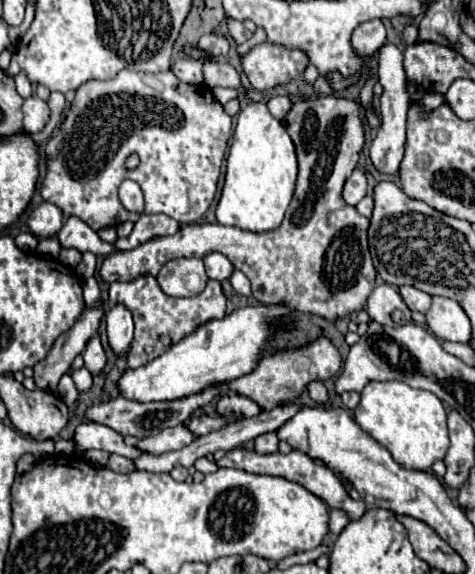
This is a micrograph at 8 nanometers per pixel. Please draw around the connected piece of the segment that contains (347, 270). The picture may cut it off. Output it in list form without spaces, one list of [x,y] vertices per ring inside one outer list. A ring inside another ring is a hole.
[[[333,93],[303,99],[293,103],[293,109],[283,123],[297,149],[299,177],[293,201],[279,229],[251,233],[219,223],[185,225],[175,235],[151,239],[137,249],[107,255],[99,269],[101,279],[107,285],[113,281],[135,281],[137,277],[157,275],[169,259],[203,259],[205,255],[219,251],[235,269],[249,277],[253,297],[261,303],[287,303],[291,309],[321,315],[327,321],[363,309],[377,277],[367,247],[369,219],[341,199],[341,189],[357,167],[365,145],[361,105],[359,101]]]

